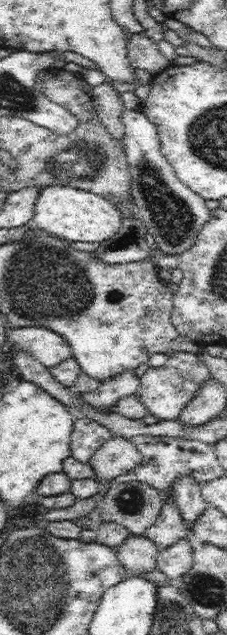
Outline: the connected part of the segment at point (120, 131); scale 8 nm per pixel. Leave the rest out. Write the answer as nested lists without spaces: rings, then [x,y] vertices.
[[[109,82],[93,88],[90,92],[92,106],[100,124],[103,124],[105,131],[117,140],[125,137],[125,126],[123,125],[123,101],[117,90],[113,89]]]

